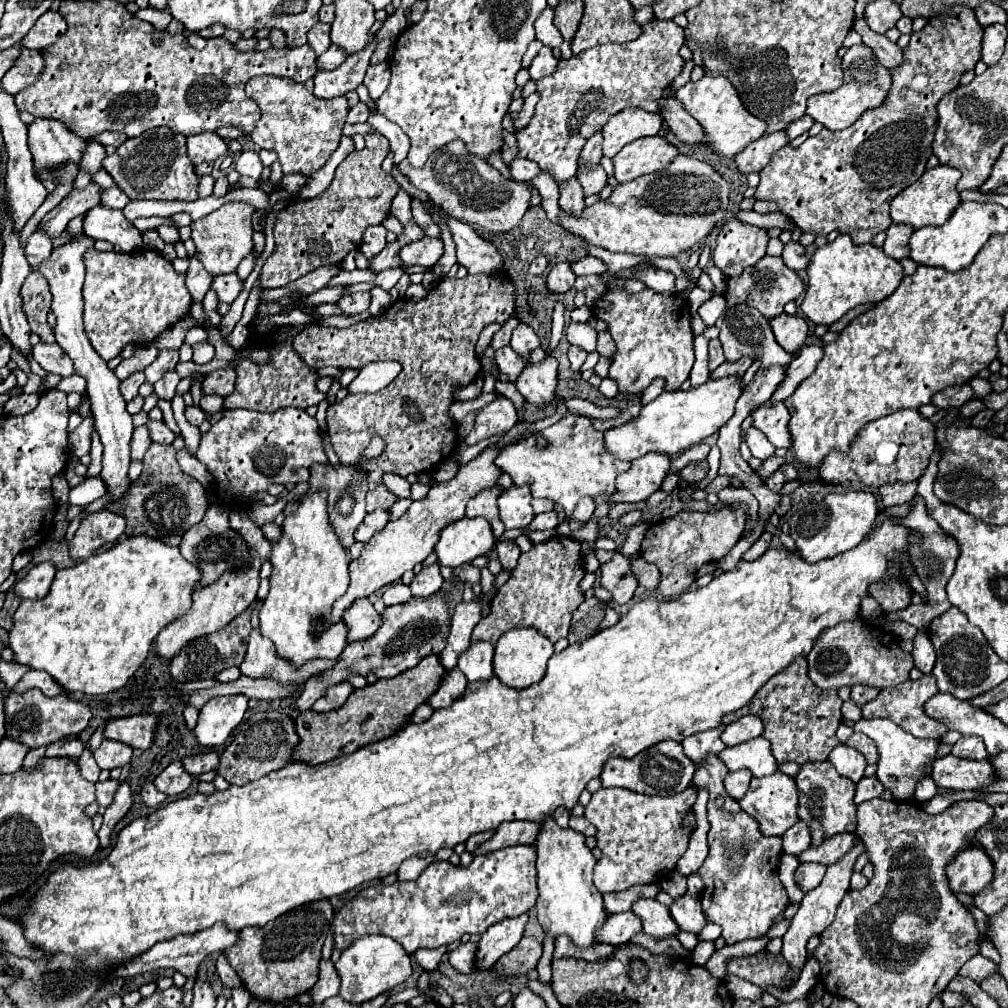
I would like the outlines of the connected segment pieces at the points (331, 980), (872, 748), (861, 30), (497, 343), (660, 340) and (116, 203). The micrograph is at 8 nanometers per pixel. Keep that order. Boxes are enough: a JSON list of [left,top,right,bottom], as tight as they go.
[[308,960,340,1004],[846,732,878,764],[854,16,904,70],[492,316,520,350],[592,288,694,394],[102,188,130,208]]

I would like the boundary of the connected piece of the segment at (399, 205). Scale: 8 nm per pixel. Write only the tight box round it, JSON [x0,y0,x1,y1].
[390,186,412,223]

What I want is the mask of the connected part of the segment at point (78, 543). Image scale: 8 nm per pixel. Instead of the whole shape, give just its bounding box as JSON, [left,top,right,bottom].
[69,510,126,560]

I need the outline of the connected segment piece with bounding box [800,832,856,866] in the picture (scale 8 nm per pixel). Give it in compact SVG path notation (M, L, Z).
M848 832L836 834L826 842L822 842L822 846L818 848L810 846L808 850L804 850L800 854L800 862L820 862L820 864L832 866L840 858L844 858L844 854L848 854L848 850L852 850L854 844L856 844L856 834L848 834Z

